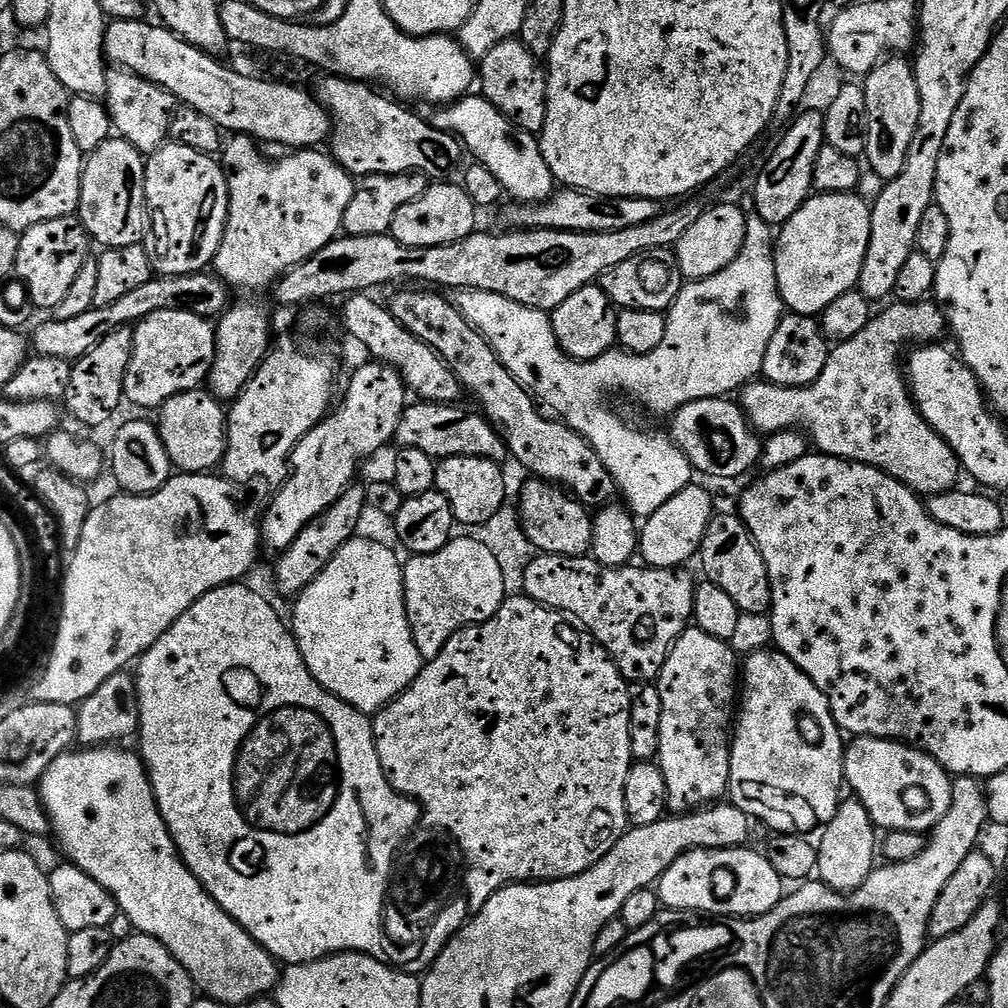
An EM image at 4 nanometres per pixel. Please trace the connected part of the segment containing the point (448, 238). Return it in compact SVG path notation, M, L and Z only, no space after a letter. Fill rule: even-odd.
M432 182L418 198L406 202L398 214L394 214L390 235L402 246L446 246L450 242L458 242L462 238L477 231L476 203L466 194L459 183Z

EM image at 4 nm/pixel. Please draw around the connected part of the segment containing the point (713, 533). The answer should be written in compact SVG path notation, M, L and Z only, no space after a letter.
M713 515L710 526L702 538L698 553L698 564L704 567L707 583L718 586L718 590L734 601L741 614L765 615L772 610L772 587L766 570L766 562L760 553L760 547L748 533L748 528L739 515Z

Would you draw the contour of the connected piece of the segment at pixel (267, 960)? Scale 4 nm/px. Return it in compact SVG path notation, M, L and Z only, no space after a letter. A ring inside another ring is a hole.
M88 746L80 750L84 752L76 752L77 750L64 752L58 758L54 758L54 762L46 769L43 776L41 776L38 781L38 791L44 803L44 809L48 811L51 831L54 833L54 836L56 832L56 840L60 843L61 850L68 855L65 856L67 863L78 866L78 870L90 874L90 878L94 878L94 882L98 882L98 886L102 886L107 890L107 892L116 899L117 909L119 909L126 918L130 918L133 929L135 929L137 933L150 935L160 942L174 959L185 968L192 978L193 985L195 985L207 999L217 1000L222 1006L228 1006L228 1004L244 1004L244 1006L248 1006L251 1005L254 1000L267 997L280 983L282 972L278 967L278 962L243 928L243 926L241 926L240 923L234 918L230 918L216 905L216 899L200 885L195 874L184 865L184 859L180 857L180 851L177 850L176 843L172 841L170 830L158 810L158 802L154 798L152 784L148 781L148 770L144 767L144 761L140 759L135 751L123 752L120 748L123 747Z

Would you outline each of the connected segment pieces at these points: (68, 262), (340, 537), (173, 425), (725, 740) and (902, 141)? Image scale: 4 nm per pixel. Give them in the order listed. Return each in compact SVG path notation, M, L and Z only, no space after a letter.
M79 219L42 222L21 235L15 279L25 284L38 307L54 310L66 298L70 286L74 286L74 278L78 278L78 270L82 270L85 260L89 259L88 244L90 237L80 225Z
M354 482L350 485L338 500L324 512L319 522L308 524L298 534L298 538L291 543L291 546L277 557L276 584L282 595L289 596L289 598L300 595L304 588L329 564L330 558L345 542L355 537L357 524L367 506L365 490L366 486L363 483Z
M207 390L183 392L170 398L158 409L160 437L173 465L184 474L208 474L219 469L224 462L228 445L226 408Z
M689 626L669 650L658 677L658 687L662 694L662 734L658 763L666 778L668 812L695 812L698 808L719 801L728 790L732 757L730 741L734 735L734 709L738 704L738 656L732 651L729 641L719 640L701 628Z
M885 58L863 77L862 87L866 94L866 146L863 159L868 160L872 172L887 182L902 174L902 166L906 166L906 150L910 150L910 138L914 138L914 130L918 126L918 86L913 65L904 58Z

